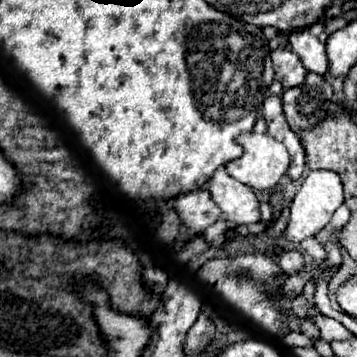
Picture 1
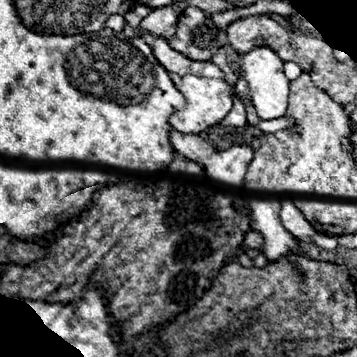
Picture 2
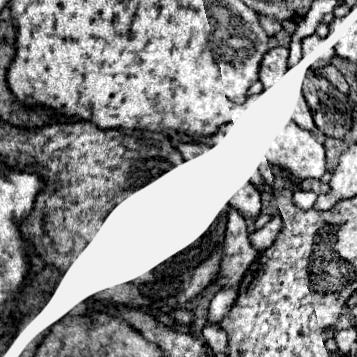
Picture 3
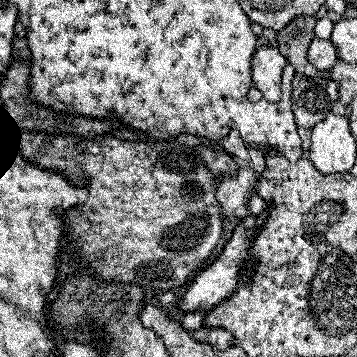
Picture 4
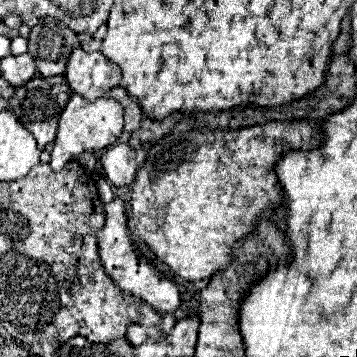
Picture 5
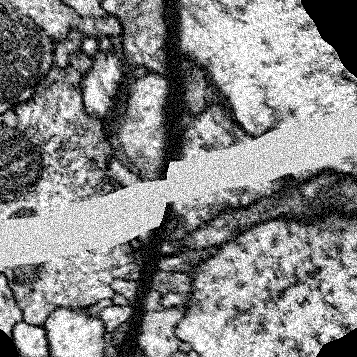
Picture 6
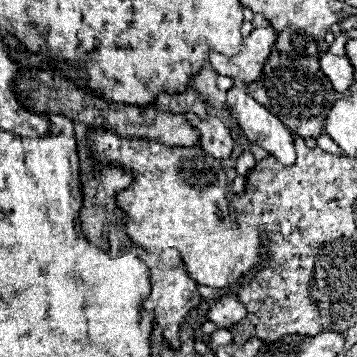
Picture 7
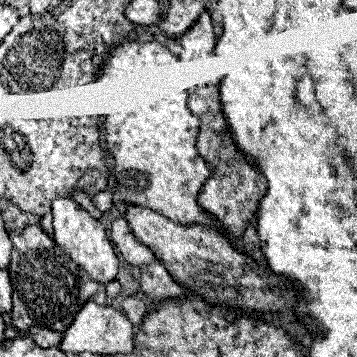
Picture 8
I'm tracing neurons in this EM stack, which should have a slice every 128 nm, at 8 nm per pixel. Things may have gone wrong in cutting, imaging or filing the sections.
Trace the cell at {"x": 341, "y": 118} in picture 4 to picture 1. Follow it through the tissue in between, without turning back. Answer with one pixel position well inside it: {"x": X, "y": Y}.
{"x": 321, "y": 195}

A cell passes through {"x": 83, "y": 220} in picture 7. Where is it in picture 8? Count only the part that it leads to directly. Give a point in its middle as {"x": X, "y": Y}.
{"x": 232, "y": 195}

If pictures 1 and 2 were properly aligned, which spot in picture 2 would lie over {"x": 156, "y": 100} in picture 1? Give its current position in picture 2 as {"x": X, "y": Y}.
{"x": 87, "y": 145}

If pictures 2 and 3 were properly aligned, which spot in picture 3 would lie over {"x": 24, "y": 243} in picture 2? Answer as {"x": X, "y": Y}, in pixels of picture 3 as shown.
{"x": 2, "y": 105}

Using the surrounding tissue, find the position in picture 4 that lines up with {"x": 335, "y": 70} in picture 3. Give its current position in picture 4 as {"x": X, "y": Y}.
{"x": 330, "y": 69}

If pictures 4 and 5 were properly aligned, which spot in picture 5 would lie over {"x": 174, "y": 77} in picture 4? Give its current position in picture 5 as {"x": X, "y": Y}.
{"x": 190, "y": 65}

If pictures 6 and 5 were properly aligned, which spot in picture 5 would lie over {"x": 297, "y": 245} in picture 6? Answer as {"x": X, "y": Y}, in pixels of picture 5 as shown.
{"x": 259, "y": 64}

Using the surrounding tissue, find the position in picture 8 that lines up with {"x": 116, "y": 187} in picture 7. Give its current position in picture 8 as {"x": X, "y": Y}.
{"x": 231, "y": 188}

